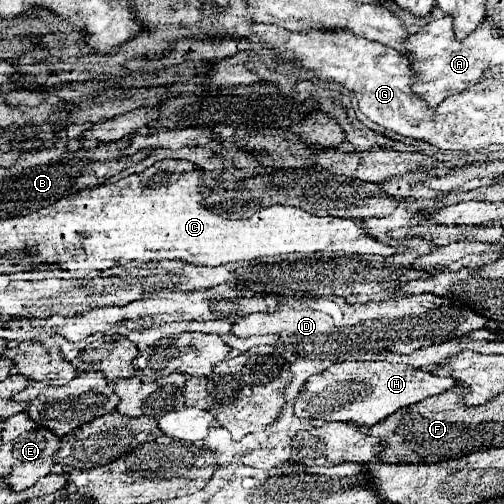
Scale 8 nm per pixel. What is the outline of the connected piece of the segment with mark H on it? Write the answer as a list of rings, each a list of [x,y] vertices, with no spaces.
[[[339,362],[327,368],[325,372],[311,376],[303,390],[323,390],[325,404],[335,404],[335,416],[341,422],[357,422],[373,426],[405,406],[451,390],[455,384],[457,380],[451,380],[449,376],[447,378],[435,376],[409,364]]]

